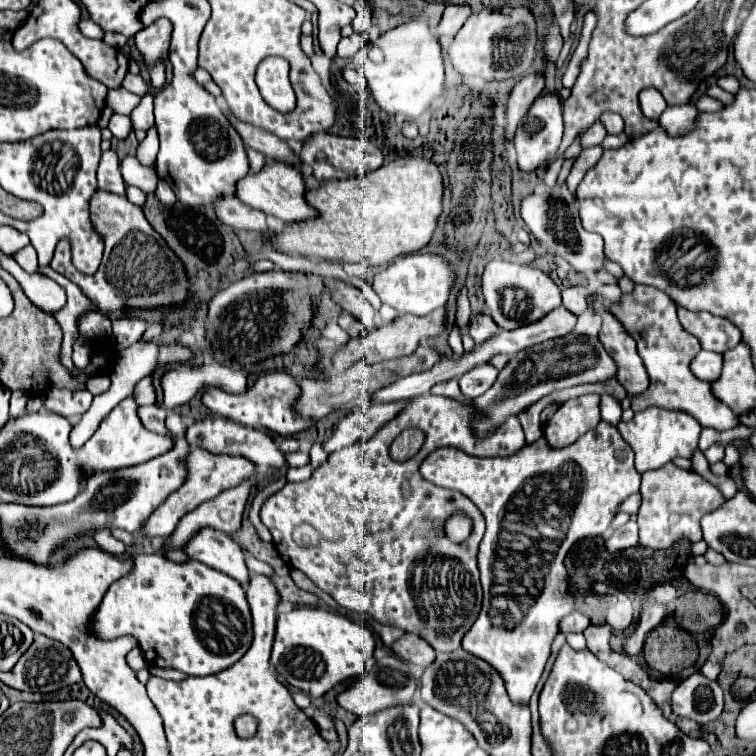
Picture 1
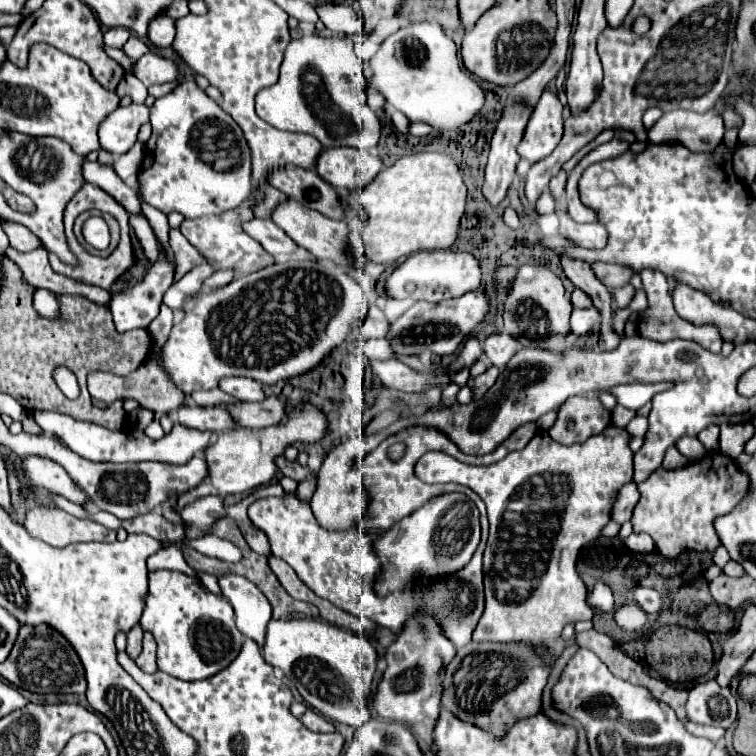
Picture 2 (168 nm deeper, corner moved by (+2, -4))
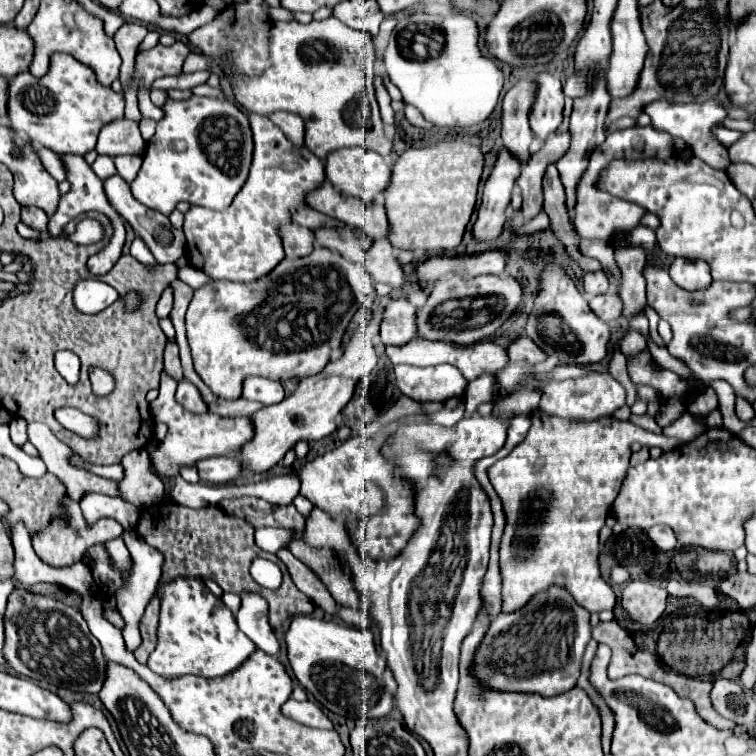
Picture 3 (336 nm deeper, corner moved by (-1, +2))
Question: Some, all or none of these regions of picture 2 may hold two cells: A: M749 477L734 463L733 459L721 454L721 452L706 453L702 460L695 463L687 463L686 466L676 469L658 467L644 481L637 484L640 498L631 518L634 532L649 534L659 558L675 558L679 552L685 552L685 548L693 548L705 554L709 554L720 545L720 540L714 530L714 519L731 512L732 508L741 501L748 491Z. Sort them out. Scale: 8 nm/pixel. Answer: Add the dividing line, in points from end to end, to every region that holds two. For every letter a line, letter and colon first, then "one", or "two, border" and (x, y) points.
A: one

